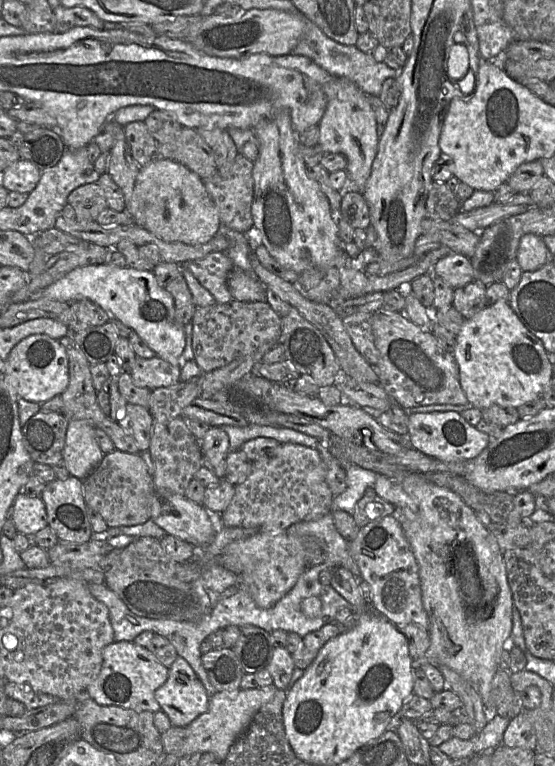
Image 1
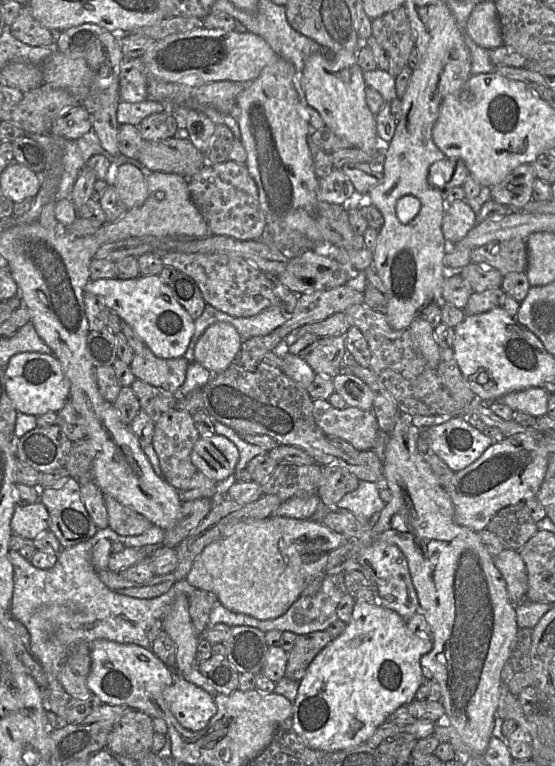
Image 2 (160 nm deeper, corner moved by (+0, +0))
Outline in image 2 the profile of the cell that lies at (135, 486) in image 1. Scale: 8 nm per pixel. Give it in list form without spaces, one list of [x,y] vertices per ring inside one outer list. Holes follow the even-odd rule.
[[[103,494],[108,514],[108,527],[122,536],[135,536],[151,527],[151,522],[138,512],[119,503],[110,495]]]

